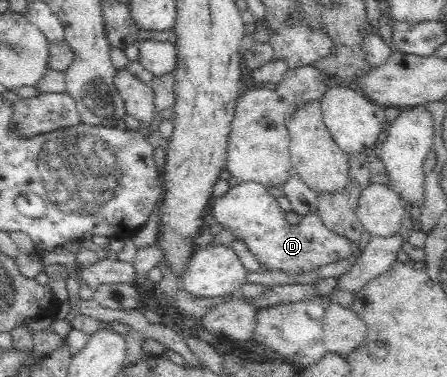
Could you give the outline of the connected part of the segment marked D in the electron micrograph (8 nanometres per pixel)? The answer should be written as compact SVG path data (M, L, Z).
M253 181L233 184L223 196L215 197L215 202L210 209L213 212L213 220L217 224L221 224L223 229L232 232L237 240L247 244L247 248L255 255L255 260L260 264L260 272L283 270L287 274L293 274L296 280L309 280L314 278L316 269L325 264L345 260L355 250L355 243L325 228L317 212L301 215L299 223L291 225L285 217L286 212L279 207L275 197L269 194L267 187Z

